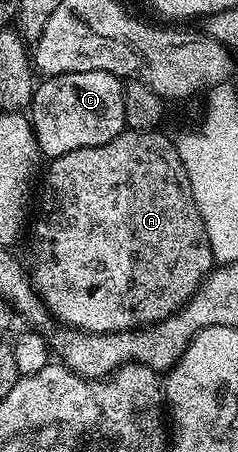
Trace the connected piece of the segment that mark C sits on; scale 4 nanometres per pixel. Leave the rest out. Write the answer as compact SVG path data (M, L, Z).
M71 72L44 79L36 87L31 103L31 121L42 155L52 160L79 148L107 144L125 125L125 88L111 72Z

